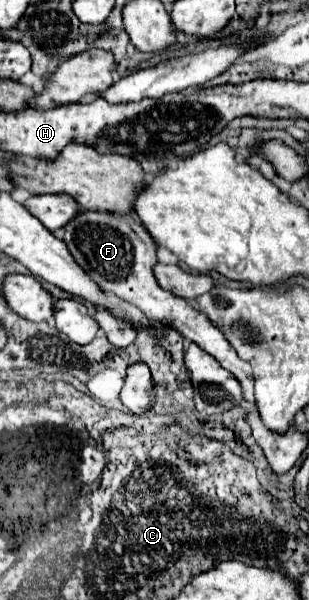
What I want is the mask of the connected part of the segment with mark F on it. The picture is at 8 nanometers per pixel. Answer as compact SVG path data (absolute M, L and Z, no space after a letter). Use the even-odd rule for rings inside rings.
M80 209L78 215L64 225L64 243L68 245L68 251L72 253L76 263L90 275L92 281L96 281L104 291L112 291L116 297L126 299L128 303L138 307L150 321L160 321L160 323L172 321L174 329L182 333L182 337L188 337L200 349L214 355L214 359L218 359L220 365L238 379L238 383L242 385L244 401L256 403L250 365L236 355L234 347L206 319L204 313L186 305L186 301L174 297L170 291L158 285L152 273L152 267L156 263L156 245L146 233L146 229L132 215Z

